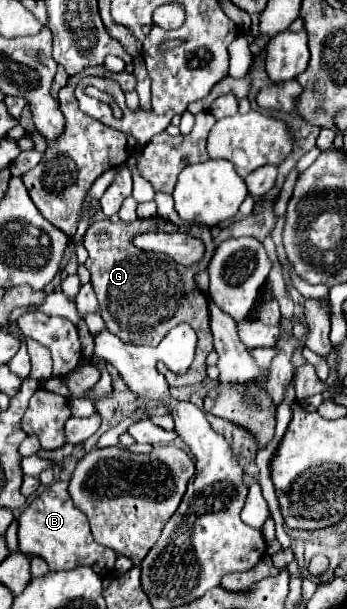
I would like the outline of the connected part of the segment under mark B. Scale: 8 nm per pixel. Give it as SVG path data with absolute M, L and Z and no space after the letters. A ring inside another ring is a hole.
M63 481L53 483L37 499L33 499L17 517L17 527L19 551L45 559L51 571L71 571L79 565L93 567L95 573L105 573L105 577L113 571L117 555L93 539L87 517L71 503L67 483Z

